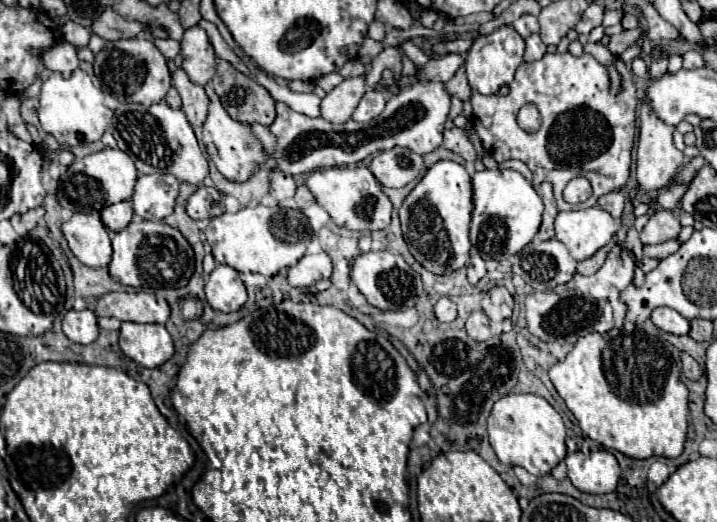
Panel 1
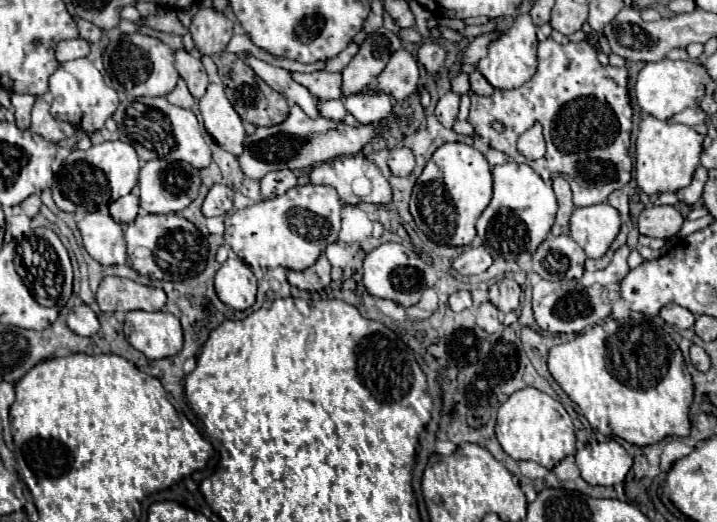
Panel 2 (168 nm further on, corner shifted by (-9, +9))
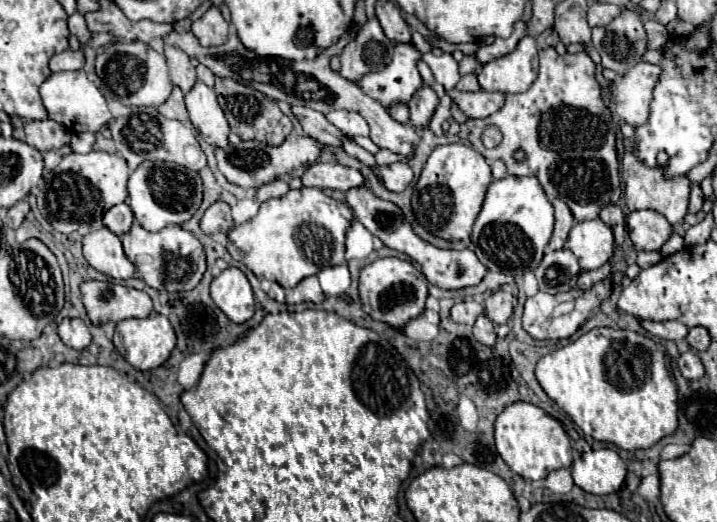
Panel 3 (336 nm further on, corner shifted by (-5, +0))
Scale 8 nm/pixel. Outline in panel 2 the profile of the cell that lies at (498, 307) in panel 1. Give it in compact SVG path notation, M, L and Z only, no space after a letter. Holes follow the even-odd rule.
M501 279L489 287L489 301L503 313L515 311L519 307L521 287L515 279Z

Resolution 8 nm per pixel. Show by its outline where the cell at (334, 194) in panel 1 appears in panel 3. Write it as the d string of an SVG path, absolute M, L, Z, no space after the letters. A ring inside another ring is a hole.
M311 164L303 174L303 186L315 186L315 188L331 188L347 192L351 188L363 186L365 178L359 170L341 166L341 164Z

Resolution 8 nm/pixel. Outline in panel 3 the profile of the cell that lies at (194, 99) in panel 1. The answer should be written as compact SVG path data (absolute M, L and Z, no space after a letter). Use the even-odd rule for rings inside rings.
M165 46L165 58L167 58L169 76L171 76L173 84L179 86L183 90L183 94L187 94L197 82L195 66L191 64L189 56L183 50L177 50L173 46Z

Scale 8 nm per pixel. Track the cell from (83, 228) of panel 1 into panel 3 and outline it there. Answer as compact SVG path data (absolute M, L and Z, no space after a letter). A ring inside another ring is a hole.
M105 226L83 236L83 256L97 272L115 280L135 276L135 266L127 260L121 240Z

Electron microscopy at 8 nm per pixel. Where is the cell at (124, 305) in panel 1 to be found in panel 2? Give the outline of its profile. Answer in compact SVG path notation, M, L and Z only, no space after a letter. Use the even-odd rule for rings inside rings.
M105 277L97 289L97 305L101 311L161 311L167 303L161 287L147 287L123 277Z

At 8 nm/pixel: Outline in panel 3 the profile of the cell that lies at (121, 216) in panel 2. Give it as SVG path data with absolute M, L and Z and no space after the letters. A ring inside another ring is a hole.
M117 204L103 216L103 224L117 236L125 234L131 228L131 222L133 222L133 210L129 208L129 204Z

